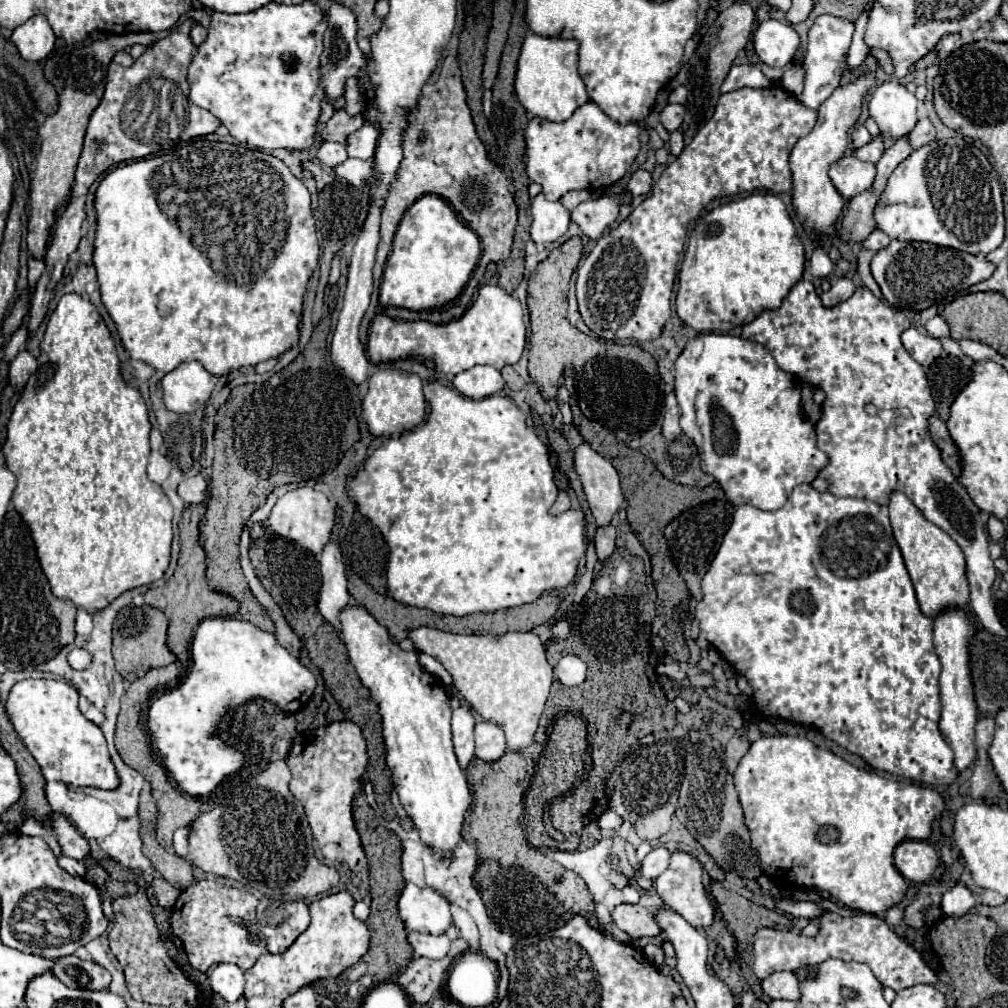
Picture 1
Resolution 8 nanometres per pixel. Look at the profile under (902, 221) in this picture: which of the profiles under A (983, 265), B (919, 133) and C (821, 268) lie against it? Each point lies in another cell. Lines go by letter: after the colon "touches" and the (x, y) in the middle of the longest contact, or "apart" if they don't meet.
A: touches (939, 245)
B: touches (925, 144)
C: apart

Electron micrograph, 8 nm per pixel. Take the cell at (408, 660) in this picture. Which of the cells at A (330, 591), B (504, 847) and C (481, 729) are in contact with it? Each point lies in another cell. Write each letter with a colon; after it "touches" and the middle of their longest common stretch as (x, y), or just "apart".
A: touches (340, 619)
B: touches (469, 806)
C: apart

